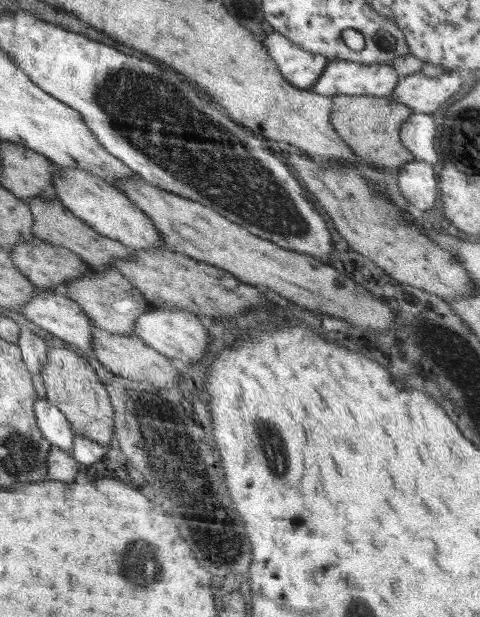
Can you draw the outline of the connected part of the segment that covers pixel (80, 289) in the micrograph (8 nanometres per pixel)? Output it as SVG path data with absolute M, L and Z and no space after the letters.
M90 266L90 277L66 281L57 288L57 292L76 302L76 305L85 312L85 316L94 326L107 330L111 334L122 334L124 336L133 335L133 327L138 316L146 311L149 304L142 296L141 291L112 266L102 271Z

